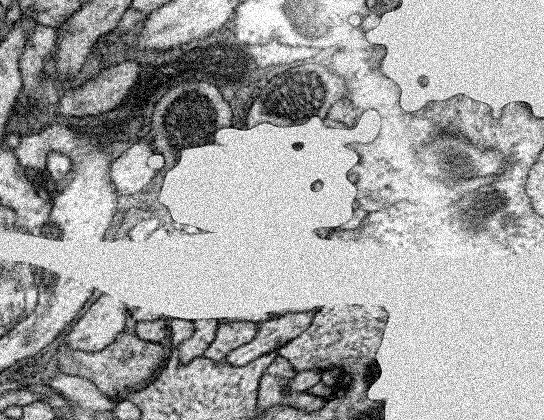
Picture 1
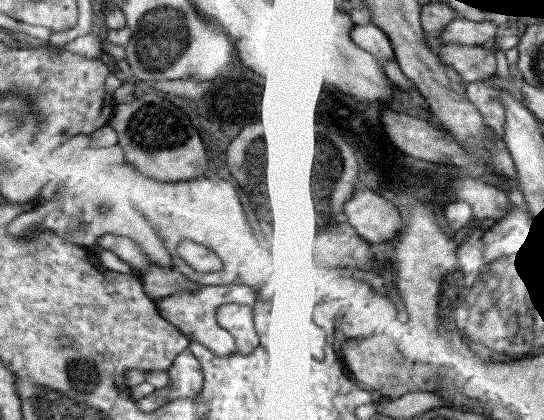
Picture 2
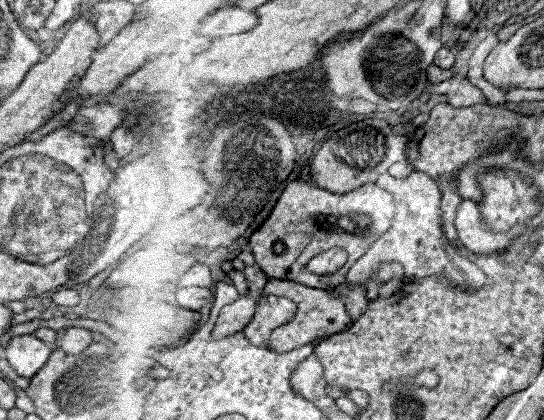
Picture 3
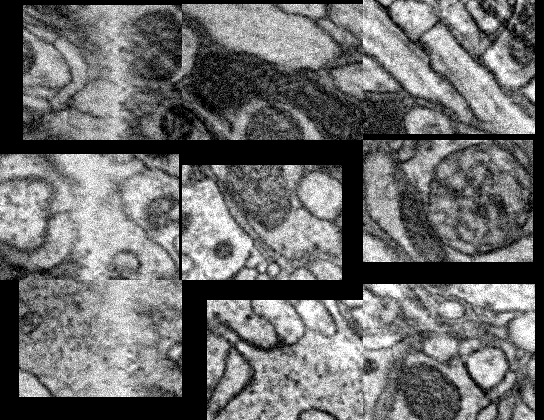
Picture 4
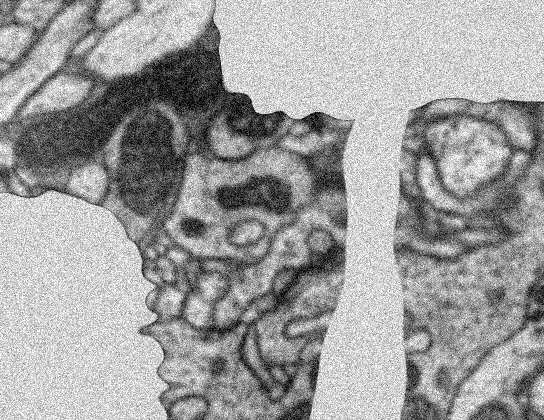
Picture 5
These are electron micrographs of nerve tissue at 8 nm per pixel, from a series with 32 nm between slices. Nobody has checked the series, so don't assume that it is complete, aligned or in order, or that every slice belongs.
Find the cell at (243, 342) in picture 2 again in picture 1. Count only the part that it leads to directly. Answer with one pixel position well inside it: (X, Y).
(232, 335)

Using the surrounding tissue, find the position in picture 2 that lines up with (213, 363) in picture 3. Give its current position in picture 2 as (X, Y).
(315, 387)

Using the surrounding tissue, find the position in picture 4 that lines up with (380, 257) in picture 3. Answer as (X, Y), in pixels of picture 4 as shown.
(140, 244)

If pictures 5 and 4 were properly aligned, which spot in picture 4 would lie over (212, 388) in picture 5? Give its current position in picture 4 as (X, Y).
(291, 404)

